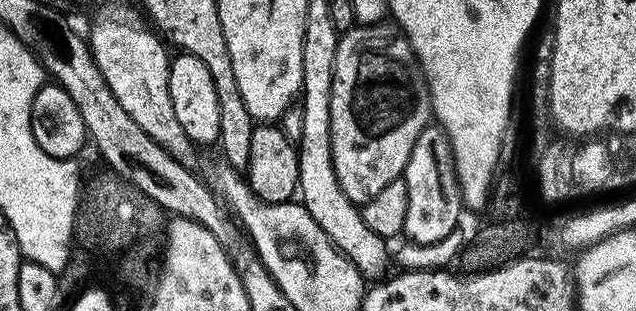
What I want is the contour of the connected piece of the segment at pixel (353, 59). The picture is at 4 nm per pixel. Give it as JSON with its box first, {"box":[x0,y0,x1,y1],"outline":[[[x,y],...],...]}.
{"box":[330,22,433,205],"outline":[[[391,22],[370,23],[357,25],[350,31],[343,32],[340,36],[340,48],[334,61],[334,85],[332,86],[332,100],[330,101],[330,145],[332,146],[332,160],[334,161],[334,173],[338,177],[338,185],[342,187],[342,193],[350,197],[350,201],[357,205],[363,205],[370,201],[390,181],[401,178],[404,174],[404,166],[410,157],[410,149],[414,149],[414,141],[418,141],[420,134],[430,125],[433,118],[432,94],[428,91],[428,83],[424,79],[424,73],[420,69],[420,62],[416,60],[416,54],[404,38],[404,32]]]}

